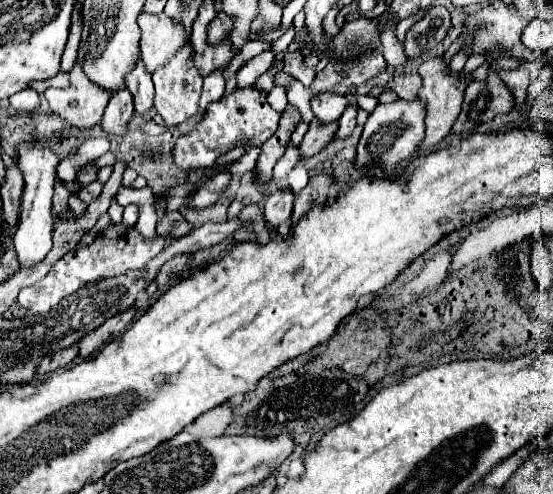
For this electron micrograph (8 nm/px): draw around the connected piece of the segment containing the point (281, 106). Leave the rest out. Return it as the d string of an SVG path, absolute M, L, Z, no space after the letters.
M280 85L272 87L272 91L268 93L268 103L270 103L276 111L282 113L287 105L286 89Z

